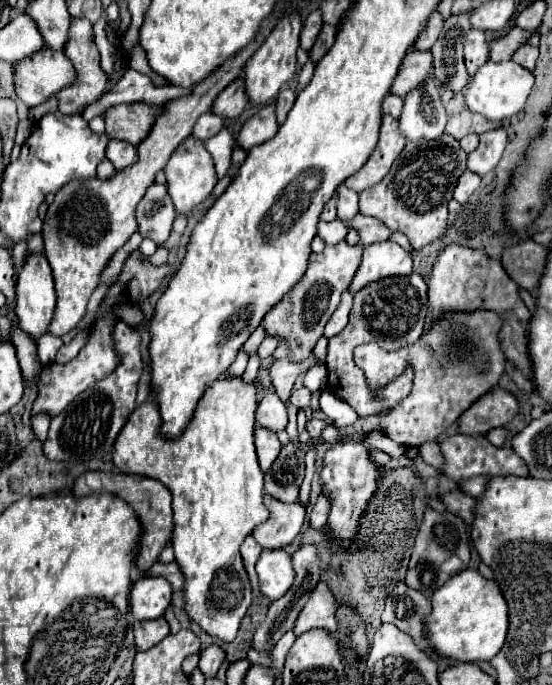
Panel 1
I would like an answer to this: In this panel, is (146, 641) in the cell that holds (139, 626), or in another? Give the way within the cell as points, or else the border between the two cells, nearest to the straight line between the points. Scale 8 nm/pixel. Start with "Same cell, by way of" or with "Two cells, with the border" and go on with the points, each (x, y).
Same cell, by way of (140, 635)

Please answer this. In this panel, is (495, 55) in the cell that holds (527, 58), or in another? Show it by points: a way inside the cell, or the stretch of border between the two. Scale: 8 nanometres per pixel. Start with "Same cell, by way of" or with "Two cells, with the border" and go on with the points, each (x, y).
Two cells, with the border (511, 60), (512, 55), (514, 55), (514, 53), (518, 49), (520, 49), (520, 47), (522, 47), (522, 45), (525, 45), (527, 43)

